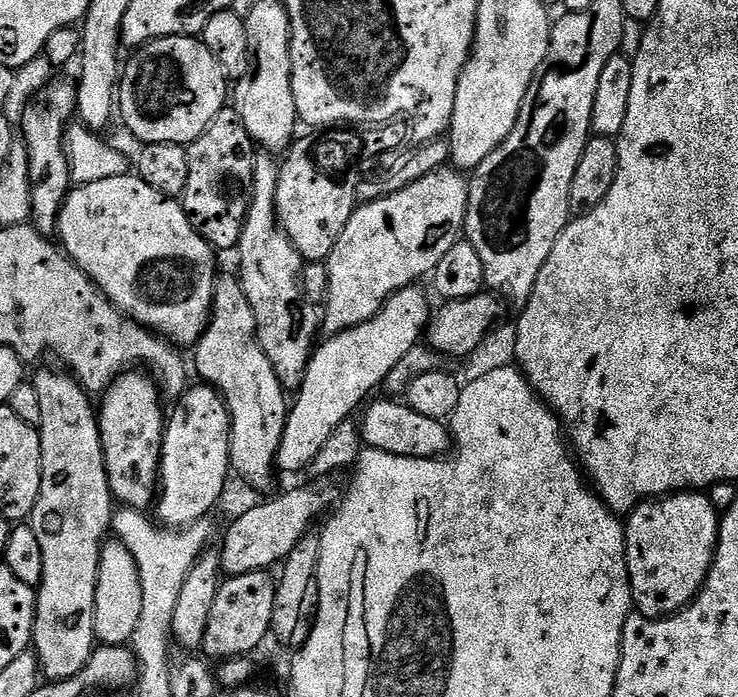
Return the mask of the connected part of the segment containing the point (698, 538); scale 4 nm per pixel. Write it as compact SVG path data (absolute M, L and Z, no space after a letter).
M703 491L678 492L640 503L627 517L624 529L635 611L659 620L691 604L712 569L719 533L720 516Z

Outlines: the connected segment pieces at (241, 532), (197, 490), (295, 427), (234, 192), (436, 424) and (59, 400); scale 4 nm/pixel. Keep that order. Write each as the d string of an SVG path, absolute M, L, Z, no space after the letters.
M320 478L312 483L316 484L292 488L265 504L256 504L246 509L229 526L224 536L224 545L218 548L220 566L225 577L272 570L287 558L290 550L294 550L301 538L309 533L312 519L320 515L323 517L337 503L338 491L331 479Z
M196 382L175 404L176 409L173 412L171 409L166 420L160 455L160 486L154 504L155 519L165 528L185 528L205 519L228 484L232 463L232 423L220 393L203 382Z
M420 286L403 288L387 300L374 318L337 336L327 337L313 351L304 381L295 393L296 400L294 396L288 409L286 430L276 455L276 467L281 473L300 472L303 468L305 471L312 464L326 438L330 438L338 426L349 423L351 416L348 415L356 407L359 409L375 388L383 385L390 370L410 354L415 344L421 343L433 315L433 305L428 305L428 296Z
M226 106L210 122L210 126L192 144L187 145L188 161L190 162L190 178L186 182L186 190L182 197L184 213L190 218L194 230L214 250L228 252L239 245L242 238L242 226L248 213L248 197L252 191L252 175L254 162L258 152L254 147L246 126L242 126L242 118L236 113L235 107Z
M373 399L363 409L364 417L358 420L360 438L367 447L382 450L386 454L398 454L402 458L423 460L443 457L453 447L454 436L453 433L452 436L448 433L447 423L444 420L435 420L426 414L418 414L418 410L414 410L411 404L401 402L399 399L383 399Z
M44 368L36 377L31 377L31 384L34 390L38 390L38 407L42 409L42 418L38 425L40 434L40 445L42 446L42 490L38 490L38 502L34 506L30 523L34 530L34 535L38 538L38 547L42 549L42 582L36 589L36 617L32 627L31 647L36 653L36 662L39 671L45 681L68 680L71 676L77 676L86 666L88 659L98 647L96 631L94 630L94 594L98 590L98 566L100 565L100 551L104 549L106 537L112 527L112 514L114 511L114 501L110 482L106 478L106 464L102 454L102 444L100 442L100 426L98 423L98 412L90 401L89 393L85 392L77 382L75 376L67 371L59 370L55 372L52 368Z

